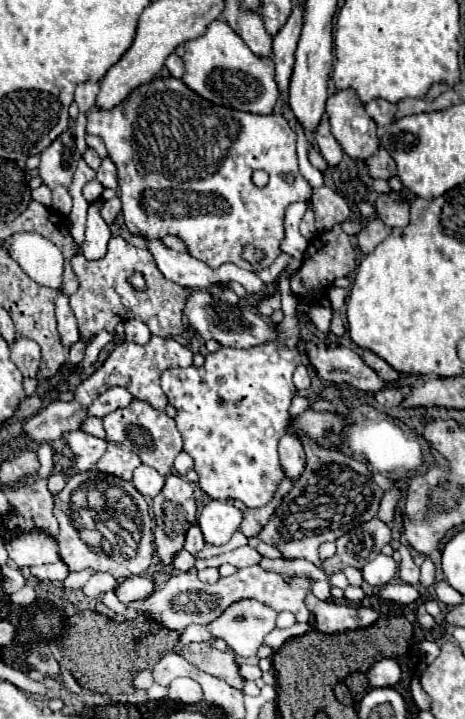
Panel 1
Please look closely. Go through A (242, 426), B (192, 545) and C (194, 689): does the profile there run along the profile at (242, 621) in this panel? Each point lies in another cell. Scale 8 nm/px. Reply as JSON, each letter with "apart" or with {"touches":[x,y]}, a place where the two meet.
{"A":"apart","B":"apart","C":"apart"}

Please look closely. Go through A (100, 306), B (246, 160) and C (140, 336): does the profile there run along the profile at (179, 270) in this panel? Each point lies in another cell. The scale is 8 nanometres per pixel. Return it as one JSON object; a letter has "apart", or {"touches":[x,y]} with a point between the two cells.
{"A":{"touches":[163,274]},"B":{"touches":[221,265]},"C":"apart"}

